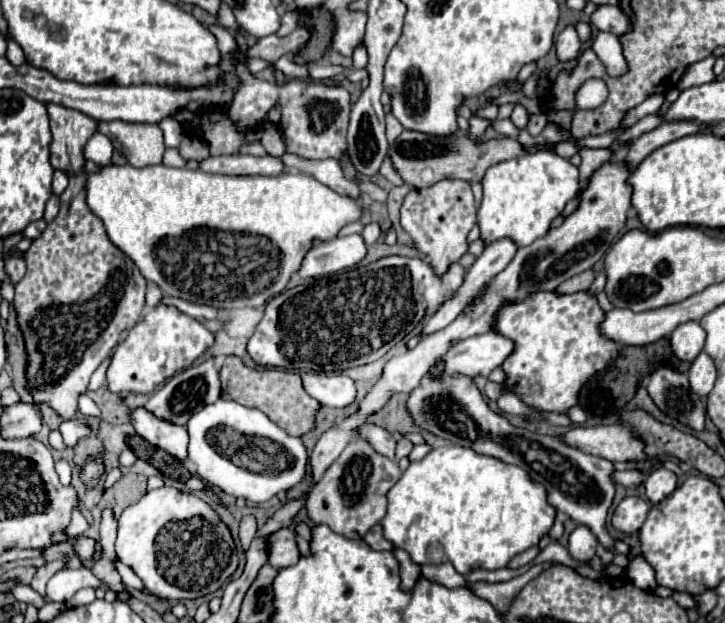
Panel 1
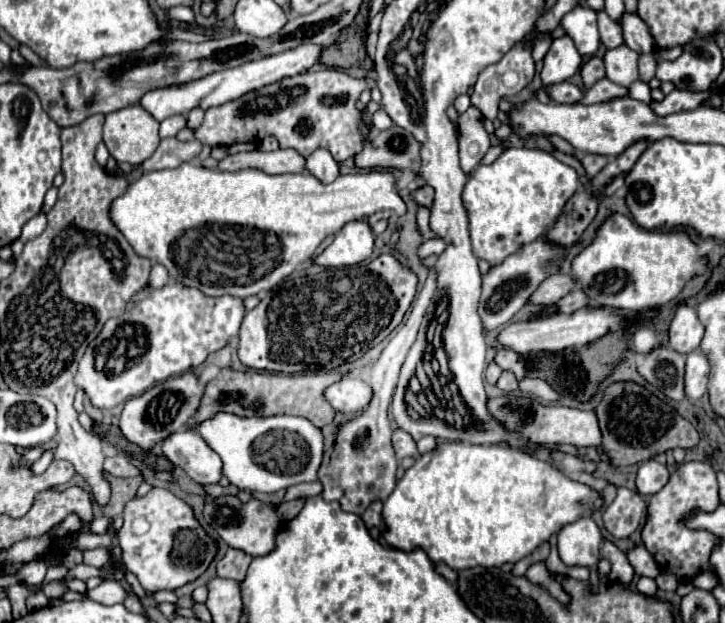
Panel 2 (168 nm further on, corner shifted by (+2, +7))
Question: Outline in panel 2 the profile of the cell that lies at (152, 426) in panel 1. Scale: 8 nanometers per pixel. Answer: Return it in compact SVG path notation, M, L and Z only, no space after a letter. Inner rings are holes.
M181 431L161 443L165 457L181 467L193 481L207 485L219 483L223 477L221 457L205 443L197 431Z

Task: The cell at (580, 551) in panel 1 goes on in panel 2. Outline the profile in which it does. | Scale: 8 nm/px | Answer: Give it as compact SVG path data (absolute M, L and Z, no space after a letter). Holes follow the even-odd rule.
M591 517L565 525L559 531L559 557L565 565L593 567L599 561L599 547L603 541L601 529Z

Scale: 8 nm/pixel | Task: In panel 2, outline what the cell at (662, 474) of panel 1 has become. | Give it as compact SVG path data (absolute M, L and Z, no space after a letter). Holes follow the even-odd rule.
M653 459L639 465L639 471L637 471L637 489L639 489L639 493L655 495L665 487L667 481L669 481L669 471L667 471L665 465L661 465Z

